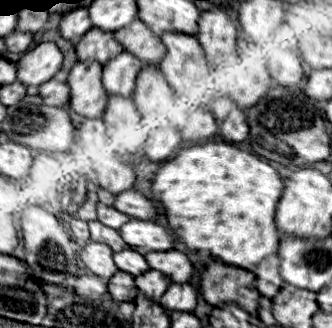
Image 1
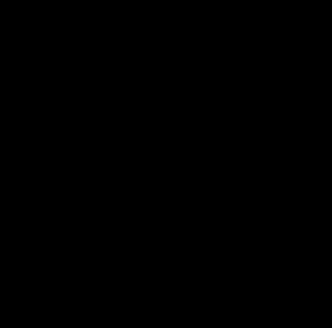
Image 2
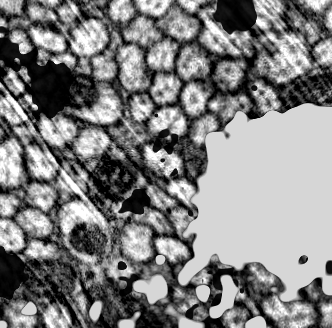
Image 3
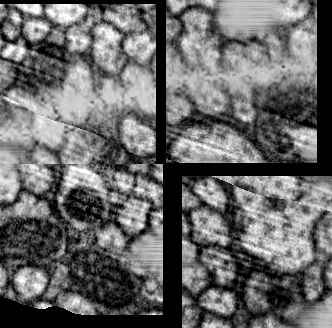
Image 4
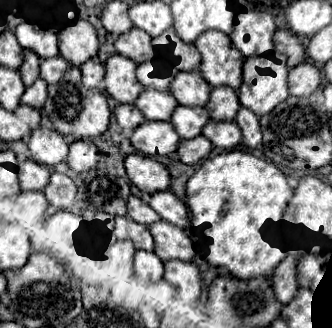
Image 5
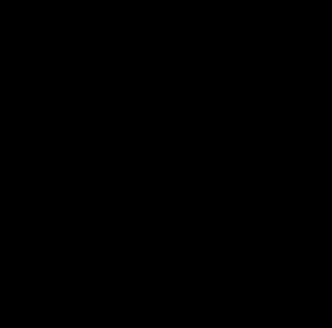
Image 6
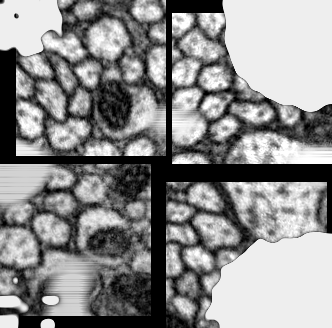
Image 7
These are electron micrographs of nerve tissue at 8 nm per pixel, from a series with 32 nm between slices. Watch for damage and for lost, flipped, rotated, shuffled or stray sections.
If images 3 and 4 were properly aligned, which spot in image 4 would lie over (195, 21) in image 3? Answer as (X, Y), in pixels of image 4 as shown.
(175, 22)

